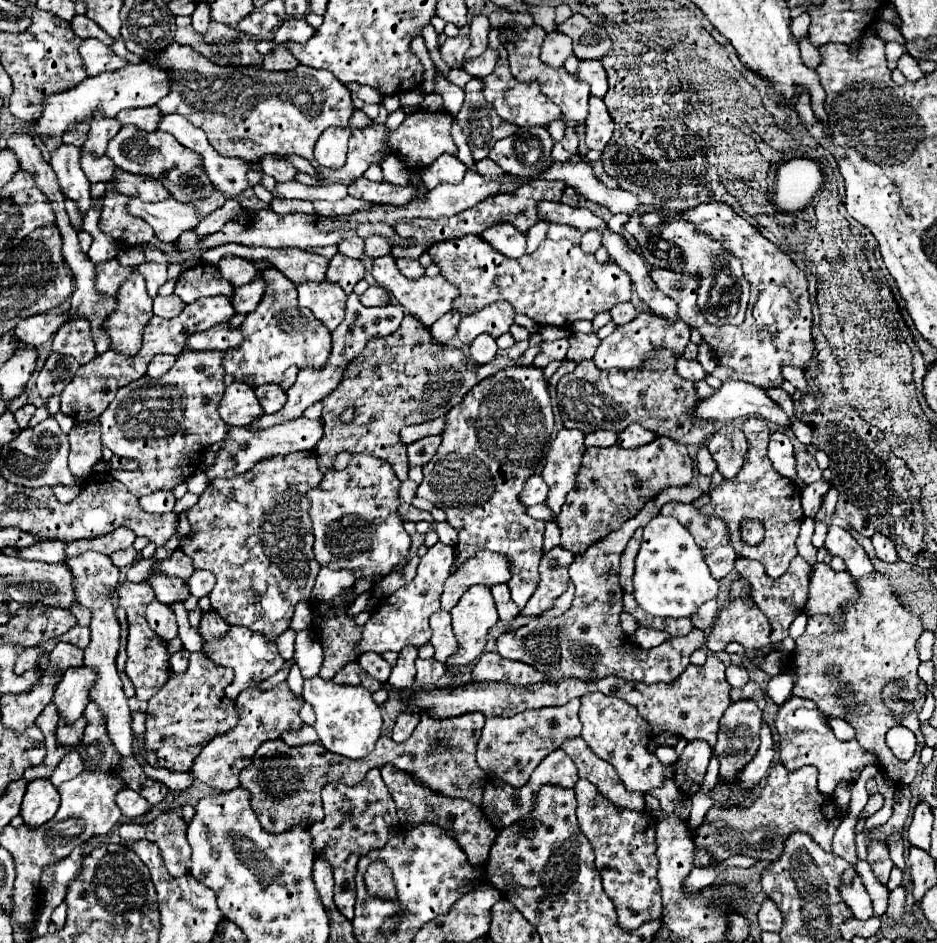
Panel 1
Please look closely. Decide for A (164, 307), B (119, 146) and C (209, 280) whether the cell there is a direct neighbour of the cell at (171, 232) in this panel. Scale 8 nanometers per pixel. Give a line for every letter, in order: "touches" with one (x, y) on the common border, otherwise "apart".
A: apart
B: touches (188, 202)
C: apart

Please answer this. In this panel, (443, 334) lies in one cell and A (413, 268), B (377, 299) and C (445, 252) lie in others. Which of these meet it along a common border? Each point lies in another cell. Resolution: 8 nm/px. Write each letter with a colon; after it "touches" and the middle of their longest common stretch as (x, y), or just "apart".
A: apart
B: apart
C: touches (457, 312)

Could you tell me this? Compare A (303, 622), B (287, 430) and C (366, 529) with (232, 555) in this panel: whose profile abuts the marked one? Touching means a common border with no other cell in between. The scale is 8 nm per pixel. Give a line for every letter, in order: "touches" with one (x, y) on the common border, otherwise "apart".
A: touches (294, 610)
B: touches (234, 475)
C: touches (310, 519)

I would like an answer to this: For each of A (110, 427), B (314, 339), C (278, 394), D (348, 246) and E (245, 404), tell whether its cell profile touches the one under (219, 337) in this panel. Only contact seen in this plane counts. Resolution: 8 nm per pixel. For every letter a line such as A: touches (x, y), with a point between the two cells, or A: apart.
A: touches (205, 351)
B: touches (240, 343)
C: apart
D: apart
E: apart

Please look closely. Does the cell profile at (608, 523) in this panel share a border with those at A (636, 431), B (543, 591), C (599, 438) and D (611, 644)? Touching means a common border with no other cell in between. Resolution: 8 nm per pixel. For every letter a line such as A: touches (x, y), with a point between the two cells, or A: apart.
A: touches (635, 447)
B: touches (566, 549)
C: touches (600, 446)
D: touches (631, 517)

